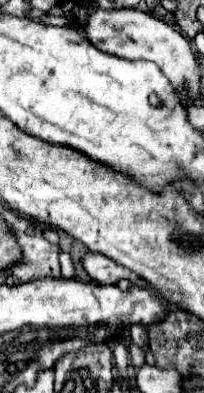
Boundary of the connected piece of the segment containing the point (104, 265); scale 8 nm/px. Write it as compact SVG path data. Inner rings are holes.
M87 252L83 258L83 266L85 266L87 274L91 276L91 280L95 280L99 284L117 284L121 278L127 278L129 282L145 284L135 272L113 262L111 258L107 258L101 252Z

